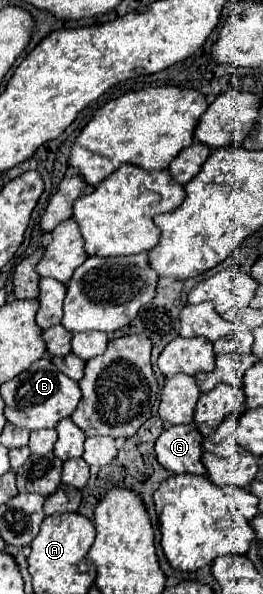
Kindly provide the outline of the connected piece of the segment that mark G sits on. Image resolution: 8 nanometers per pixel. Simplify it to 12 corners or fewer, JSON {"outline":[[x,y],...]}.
{"outline":[[195,423],[171,425],[155,457],[173,473],[207,475]]}

